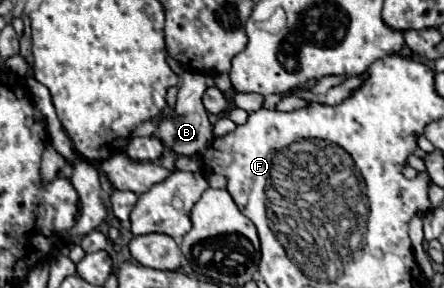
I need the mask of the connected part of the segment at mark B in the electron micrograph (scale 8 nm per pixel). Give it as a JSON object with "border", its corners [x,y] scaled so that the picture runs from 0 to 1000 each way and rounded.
{"border":[[[417,247],[412,253],[412,295],[403,302],[403,330],[399,330],[399,372],[394,392],[381,399],[376,413],[367,413],[354,434],[354,462],[349,476],[358,476],[367,490],[367,503],[385,524],[394,524],[399,538],[430,538],[430,531],[453,531],[457,510],[471,503],[480,462],[475,462],[475,427],[466,413],[466,378],[457,372],[457,323],[471,309],[466,267],[462,253],[439,253],[439,247]]]}

